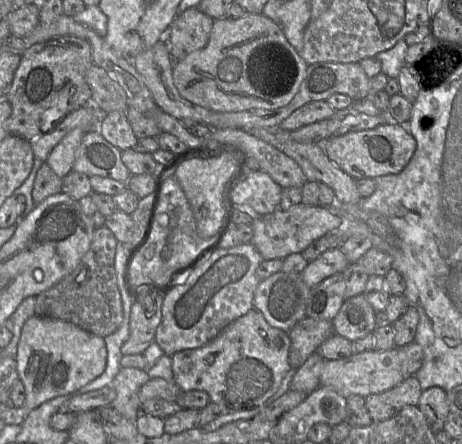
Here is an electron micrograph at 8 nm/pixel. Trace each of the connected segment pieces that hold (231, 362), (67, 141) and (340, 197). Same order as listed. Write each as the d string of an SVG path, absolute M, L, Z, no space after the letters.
M253 308L229 324L213 340L200 348L177 352L171 357L173 382L183 392L204 391L212 403L219 406L222 414L250 411L269 404L279 390L282 380L291 369L289 364L290 338L288 333L270 326L263 314Z
M80 128L70 131L50 152L44 163L60 177L73 170L77 150L86 132Z
M251 128L243 130L272 145L293 159L299 165L307 180L319 181L330 187L334 191L337 204L357 204L360 201L361 196L357 190L355 179L342 171L328 158L322 148L322 144L294 141L289 138L290 132L281 131L279 129Z

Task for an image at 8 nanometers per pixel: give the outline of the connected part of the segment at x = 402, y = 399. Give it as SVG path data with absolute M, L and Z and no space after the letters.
M410 376L390 390L365 397L365 407L373 422L381 422L392 418L406 406L417 406L421 393L418 379Z

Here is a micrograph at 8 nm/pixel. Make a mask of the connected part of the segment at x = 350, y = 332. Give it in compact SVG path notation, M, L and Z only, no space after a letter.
M363 294L346 298L331 321L334 334L351 342L361 339L375 330L375 314Z

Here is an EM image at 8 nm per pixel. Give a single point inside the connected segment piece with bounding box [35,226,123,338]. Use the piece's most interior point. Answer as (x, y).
(89, 297)

